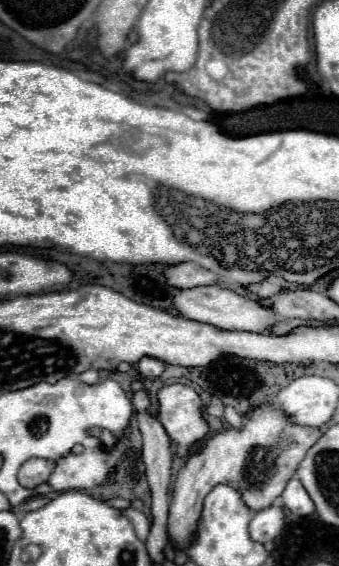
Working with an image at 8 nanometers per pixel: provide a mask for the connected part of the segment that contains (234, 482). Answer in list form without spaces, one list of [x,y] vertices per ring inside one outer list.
[[[262,405],[246,415],[246,425],[236,431],[228,429],[218,435],[210,435],[204,441],[200,453],[192,453],[186,465],[180,469],[170,503],[168,539],[176,549],[186,549],[196,535],[202,515],[204,497],[216,485],[228,485],[242,495],[244,505],[258,513],[270,507],[292,479],[298,463],[306,457],[306,451],[320,439],[320,429],[292,425],[276,407]]]

